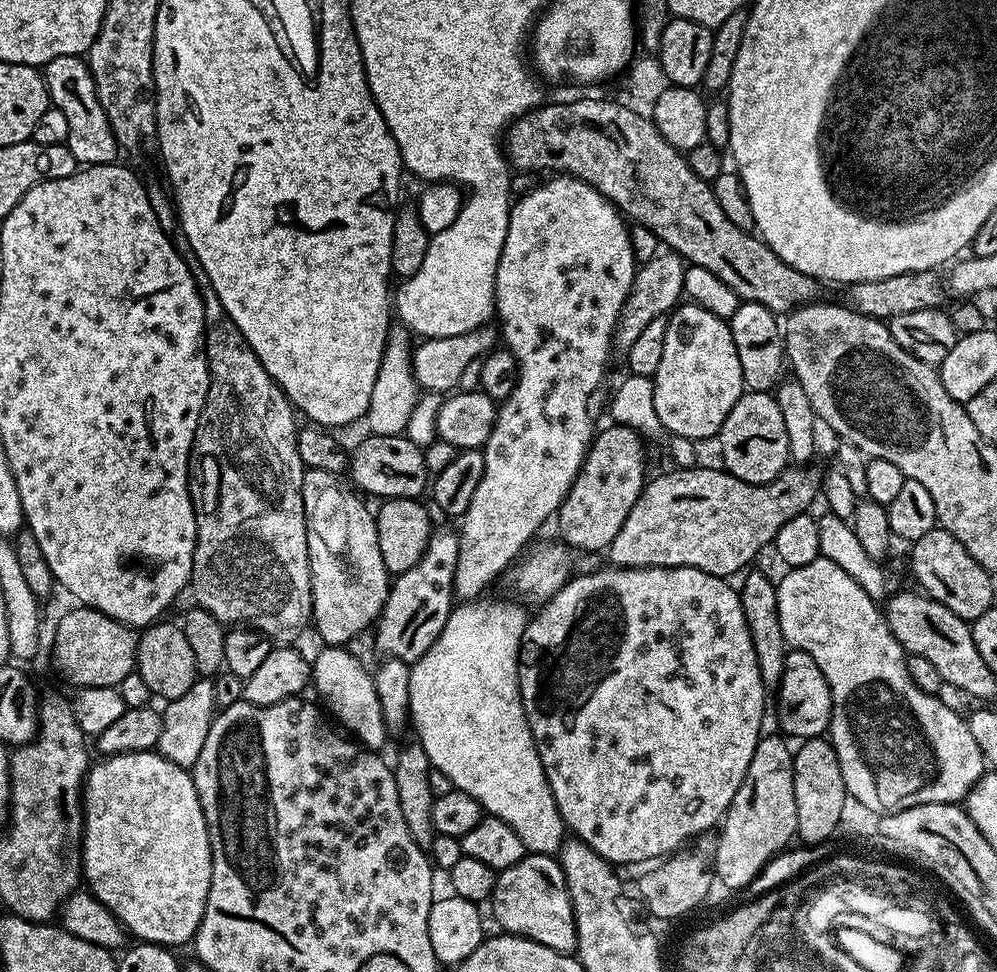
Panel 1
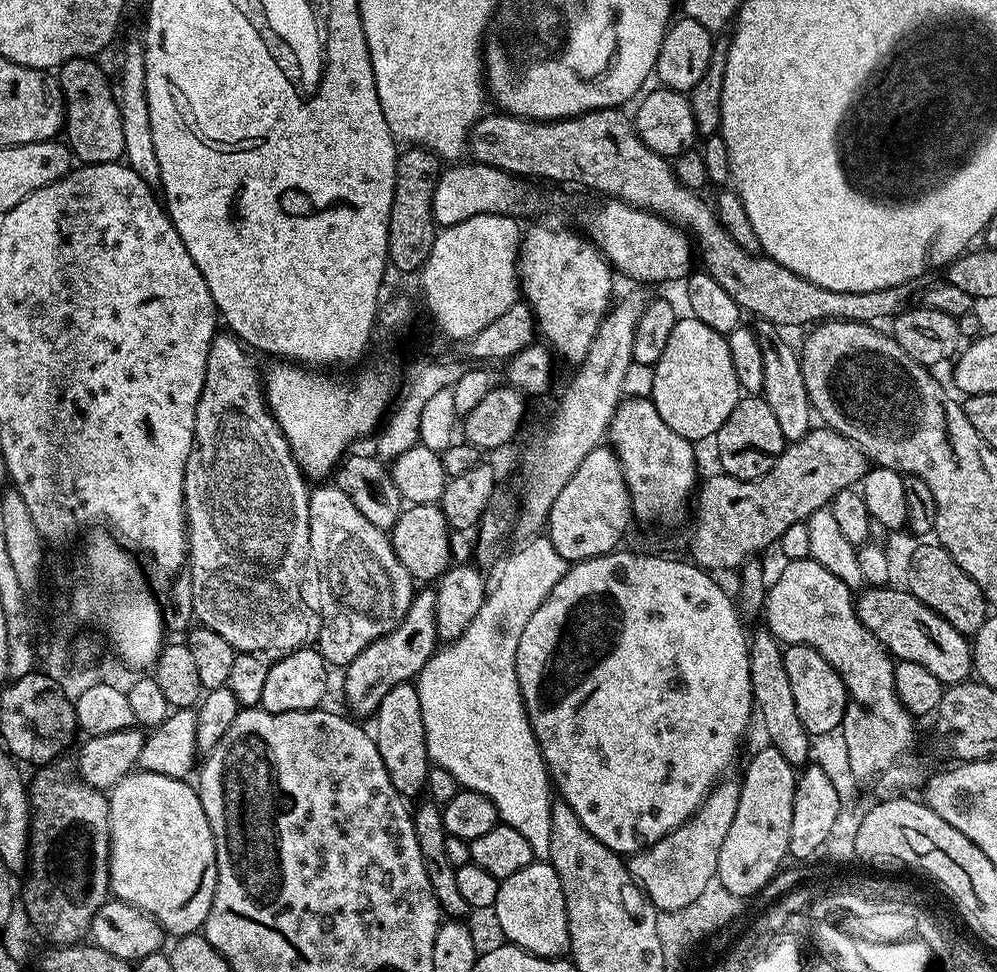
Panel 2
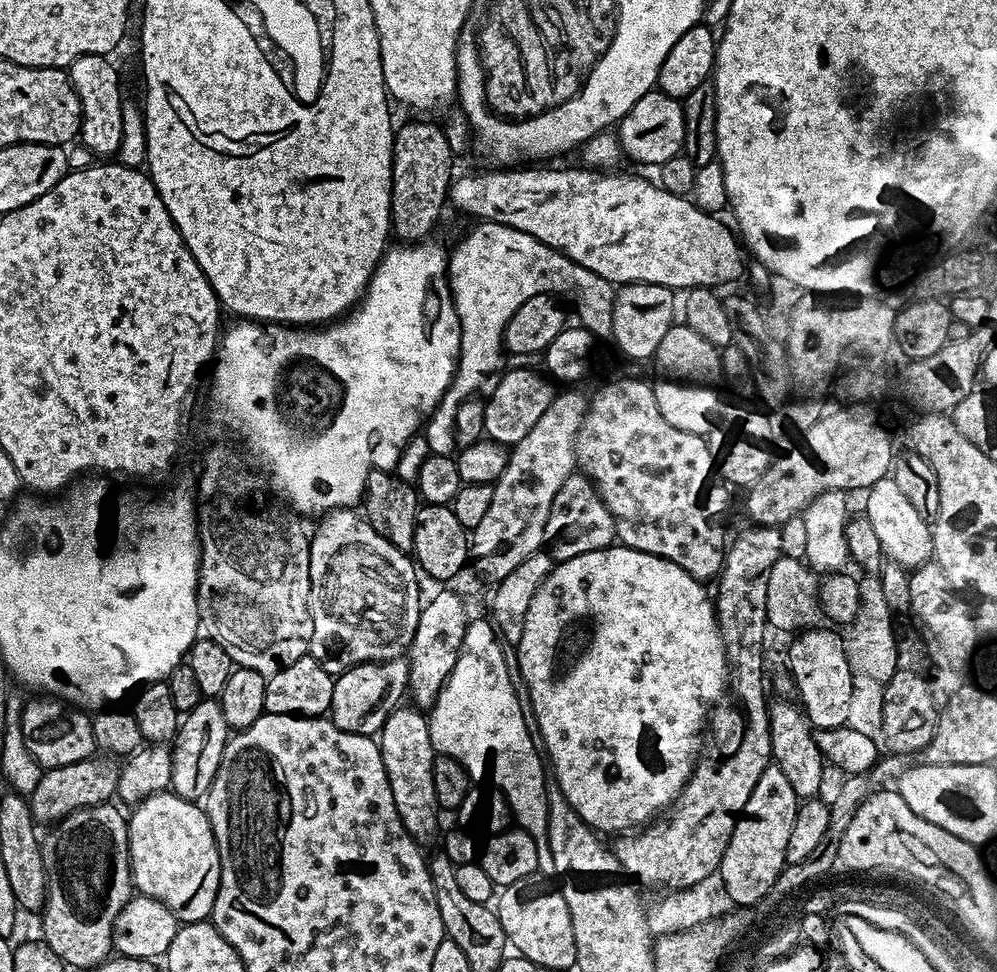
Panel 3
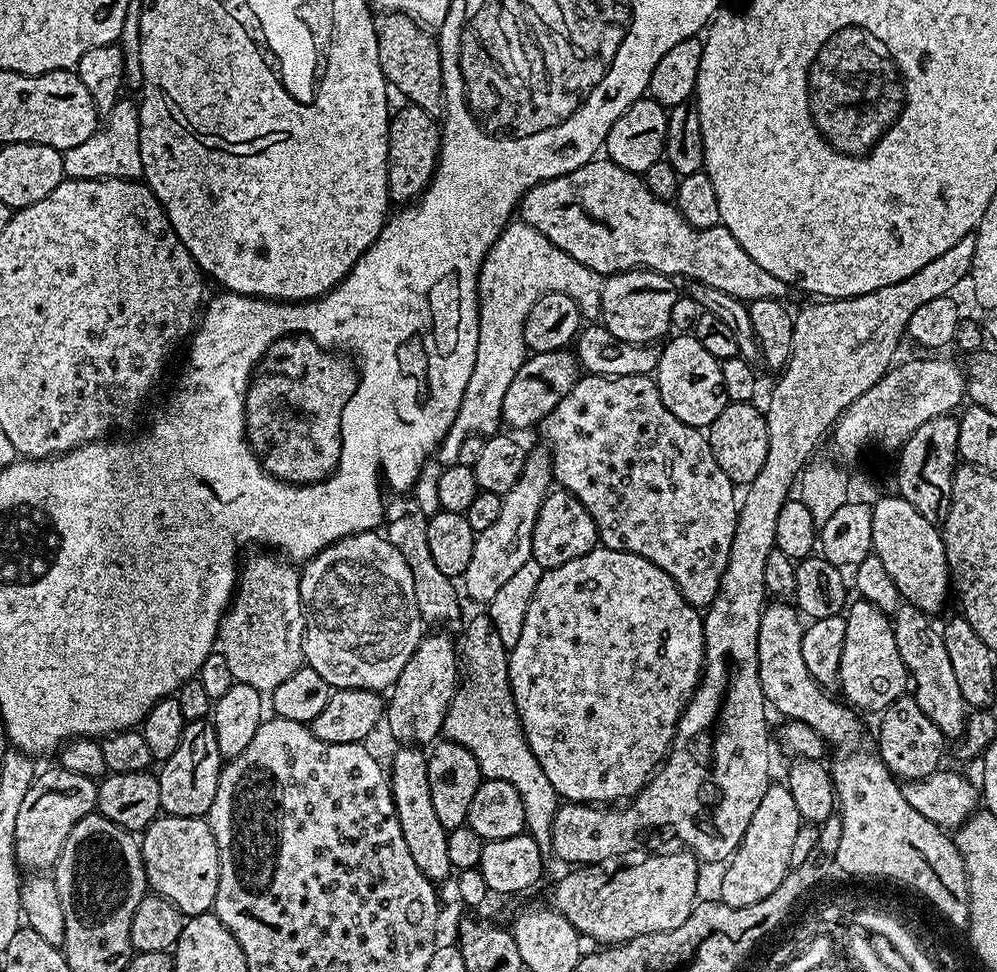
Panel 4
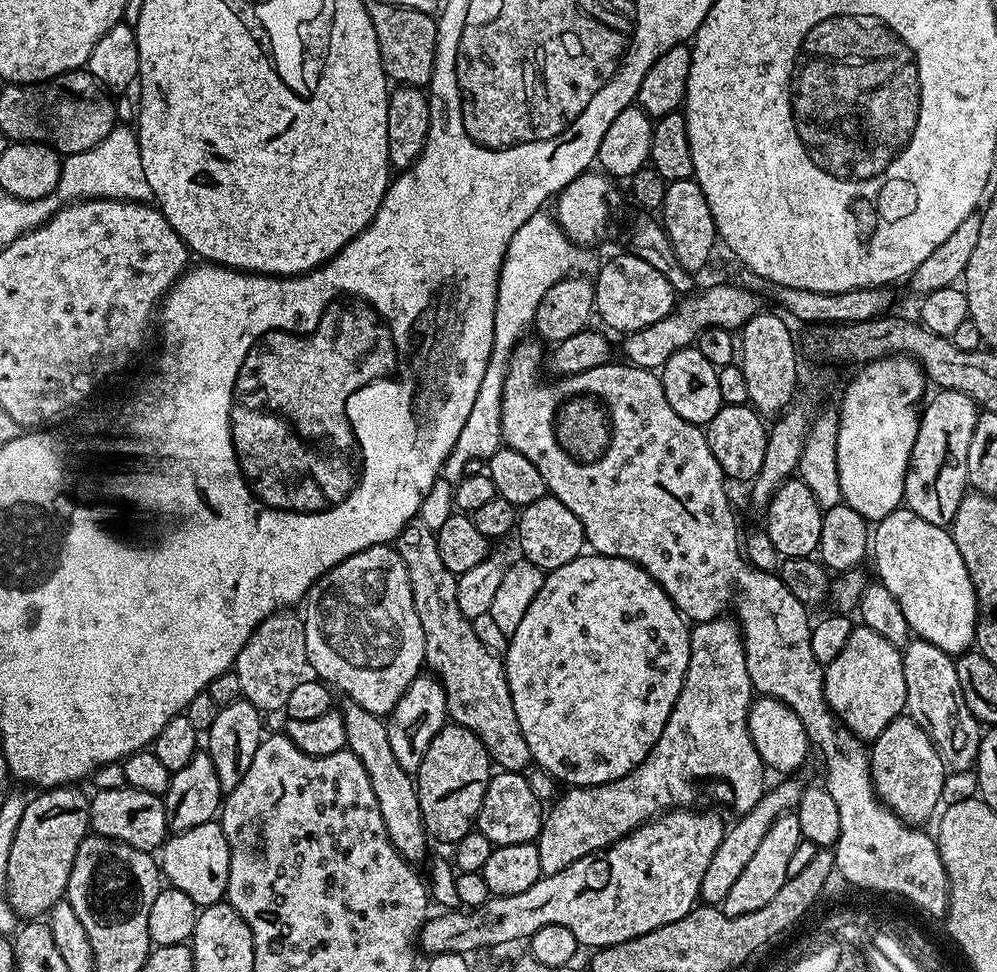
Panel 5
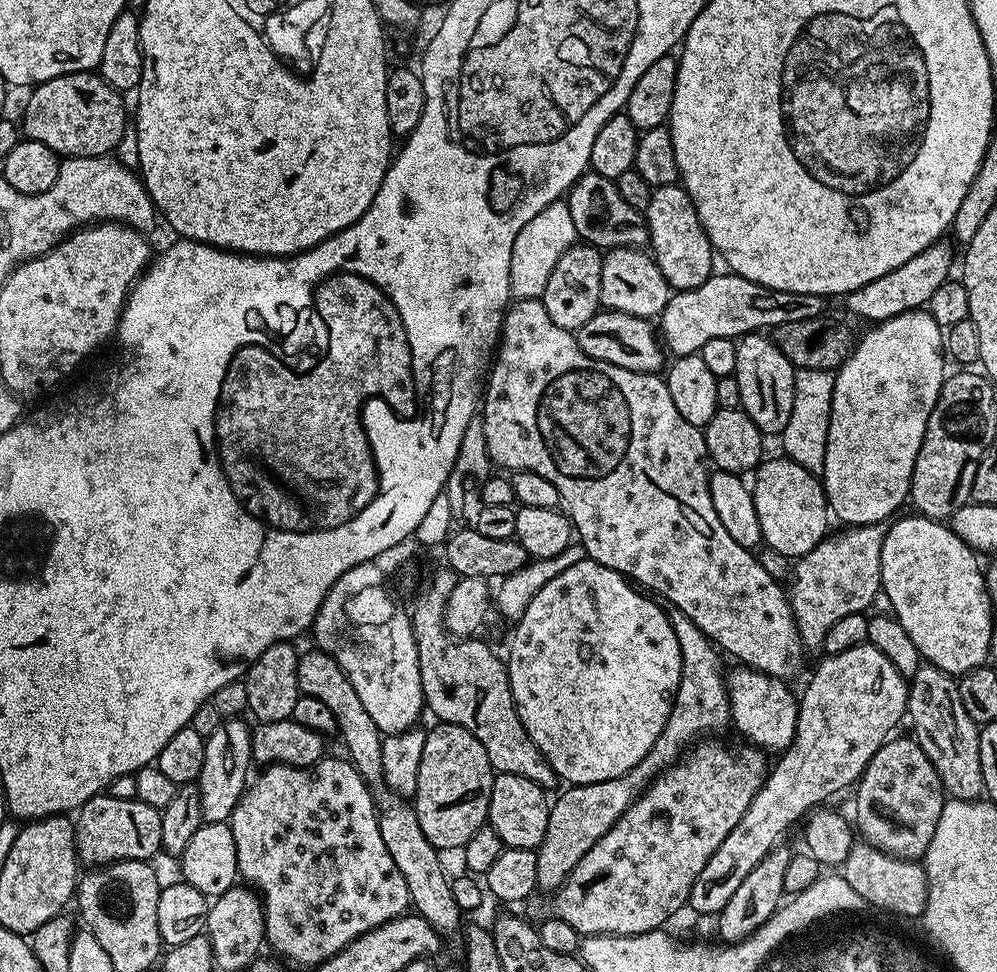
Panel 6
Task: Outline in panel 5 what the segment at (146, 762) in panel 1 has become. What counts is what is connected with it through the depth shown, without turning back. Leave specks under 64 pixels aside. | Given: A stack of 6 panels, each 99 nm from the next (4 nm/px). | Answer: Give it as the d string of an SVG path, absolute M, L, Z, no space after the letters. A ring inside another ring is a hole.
M215 819L194 829L169 835L159 849L158 863L163 879L171 887L182 890L182 894L186 894L197 906L218 904L225 899L230 878L230 846L226 842L222 826Z

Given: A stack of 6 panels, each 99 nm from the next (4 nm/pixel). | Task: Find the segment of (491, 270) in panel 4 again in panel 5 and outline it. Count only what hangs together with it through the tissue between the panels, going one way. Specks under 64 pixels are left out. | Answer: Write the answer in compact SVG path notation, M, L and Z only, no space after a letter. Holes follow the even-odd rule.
M541 210L526 218L522 226L510 238L510 246L506 250L506 258L502 262L502 270L498 278L498 294L494 306L494 342L492 353L486 366L486 374L482 374L482 386L478 386L478 398L474 398L474 407L466 418L466 426L462 426L462 434L458 434L458 442L454 442L454 450L446 458L442 469L443 478L437 478L434 486L422 498L422 506L418 519L426 522L434 533L440 529L446 518L454 515L454 486L473 467L475 460L487 462L502 446L502 390L504 389L505 375L516 345L525 339L524 332L533 325L538 310L538 302L546 295L546 290L567 276L579 274L593 277L595 267L585 266L585 252L581 245L576 244L567 232L547 211ZM492 379L496 381L492 384ZM469 467L469 468L468 468ZM444 479L448 480L444 480Z

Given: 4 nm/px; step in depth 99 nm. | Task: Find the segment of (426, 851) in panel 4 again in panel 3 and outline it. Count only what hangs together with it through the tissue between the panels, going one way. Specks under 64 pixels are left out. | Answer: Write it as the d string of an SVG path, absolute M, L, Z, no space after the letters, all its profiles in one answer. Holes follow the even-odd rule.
M414 706L396 708L383 724L378 734L378 743L398 816L412 840L421 846L427 845L426 842L440 832L440 807L434 789L433 774L436 751L430 742L427 717Z

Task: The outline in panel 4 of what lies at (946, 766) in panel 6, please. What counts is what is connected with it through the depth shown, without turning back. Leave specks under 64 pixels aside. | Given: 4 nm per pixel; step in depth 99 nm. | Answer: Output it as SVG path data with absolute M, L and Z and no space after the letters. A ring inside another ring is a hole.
M902 602L893 613L895 641L902 662L906 665L912 683L912 695L922 712L934 722L947 739L956 740L963 735L968 707L955 680L950 658L941 631L934 628L927 613L913 604Z

